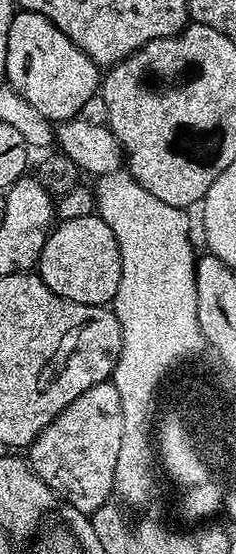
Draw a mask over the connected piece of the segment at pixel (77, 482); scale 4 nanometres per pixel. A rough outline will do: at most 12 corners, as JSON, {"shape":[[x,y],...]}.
{"shape":[[93,385],[33,440],[32,469],[79,511],[113,495],[121,395]]}

